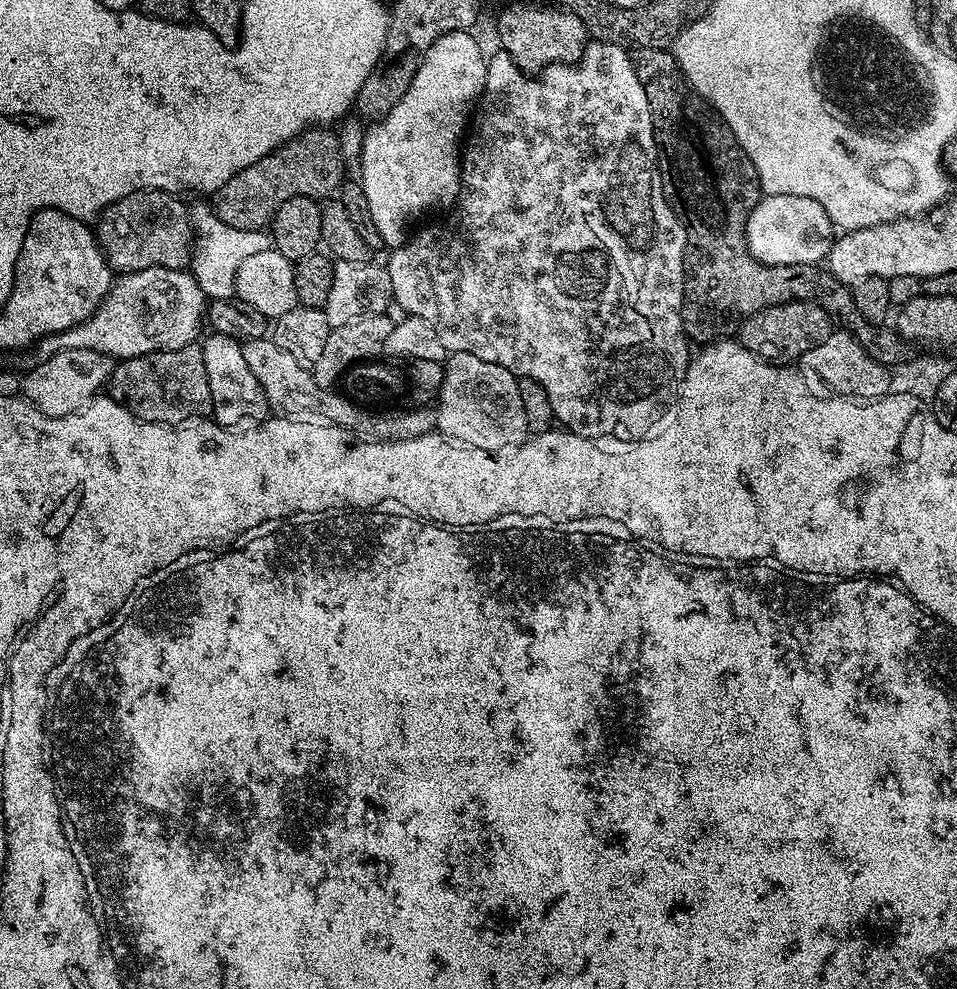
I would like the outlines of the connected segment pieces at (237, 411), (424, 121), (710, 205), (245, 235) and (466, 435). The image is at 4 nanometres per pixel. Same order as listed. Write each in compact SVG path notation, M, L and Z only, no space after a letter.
M217 332L206 336L202 340L202 358L206 362L206 378L210 378L211 415L216 423L232 430L249 422L263 421L270 412L268 399L262 386L258 386L258 378L254 378L254 373L250 371L243 343Z
M468 30L447 32L424 53L403 98L365 134L358 179L370 202L370 218L389 249L399 248L408 239L411 224L427 212L455 205L460 193L462 141L470 113L484 93L487 69L483 50Z
M644 58L639 60L642 86L645 90L656 92L658 82L652 80L652 72L664 72L670 80L670 100L651 100L650 114L654 126L656 139L656 159L660 162L660 177L664 193L676 211L677 216L688 229L688 251L686 253L686 267L684 270L684 305L682 306L682 322L684 333L689 341L703 346L714 340L731 337L745 324L750 316L766 310L770 306L788 304L792 300L808 300L812 304L821 304L828 311L829 316L840 320L841 325L847 326L857 340L870 346L877 357L883 358L896 351L893 336L869 330L858 315L856 306L848 300L848 293L844 292L847 285L838 278L834 278L827 267L820 264L761 264L753 258L744 237L748 216L754 206L762 198L760 190L760 176L756 172L754 162L740 149L736 135L728 128L727 122L720 117L711 106L693 94L683 76L671 68L669 58Z
M211 203L192 204L190 208L194 229L194 255L190 265L200 288L209 301L231 300L236 290L236 271L250 254L258 254L270 247L267 231L243 232L234 226L228 226L218 218Z
M453 352L447 357L434 411L439 435L477 452L500 454L505 450L516 450L530 436L526 410L522 410L518 377L510 370L474 354Z

